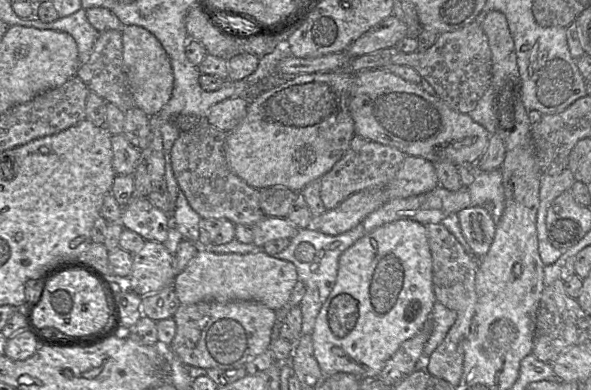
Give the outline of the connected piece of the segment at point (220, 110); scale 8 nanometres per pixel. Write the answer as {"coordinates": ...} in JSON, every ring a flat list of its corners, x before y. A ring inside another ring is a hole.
{"coordinates":[[242,97,225,99,208,110,205,121,216,128,229,132,246,116,248,101]]}

